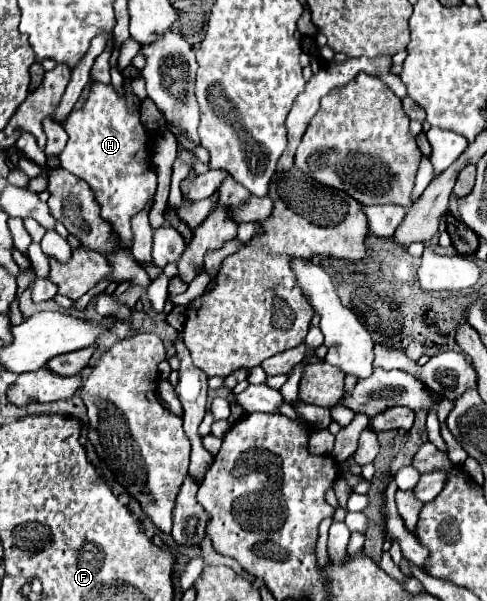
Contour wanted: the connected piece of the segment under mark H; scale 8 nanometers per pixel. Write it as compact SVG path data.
M93 83L91 91L83 103L81 109L73 111L65 121L65 131L69 135L69 141L65 149L61 151L61 167L77 175L79 179L87 181L89 187L95 193L97 203L101 205L101 217L111 223L111 229L115 237L119 239L119 245L113 253L107 255L107 261L111 265L109 277L101 279L93 291L83 295L79 301L75 301L75 309L85 311L87 303L97 295L103 293L111 283L125 283L147 287L151 283L149 273L135 261L131 253L133 245L133 231L131 231L131 217L141 213L149 203L155 199L157 191L157 175L151 161L151 145L155 133L149 131L139 117L139 109L129 111L125 95L119 95L113 85L105 83Z

